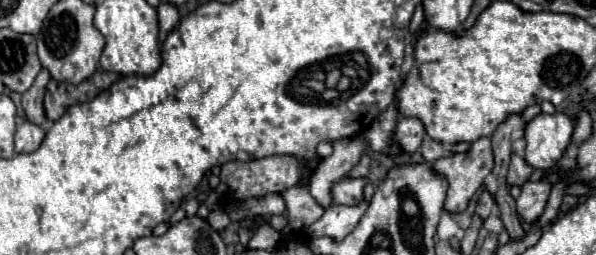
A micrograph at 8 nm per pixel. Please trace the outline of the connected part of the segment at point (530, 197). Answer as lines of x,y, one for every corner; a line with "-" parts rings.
544,180
526,182
522,186
522,194
516,200
516,208
518,208
520,218
526,220
526,222
534,222
544,212
550,190
552,190
552,186
548,182
544,182

